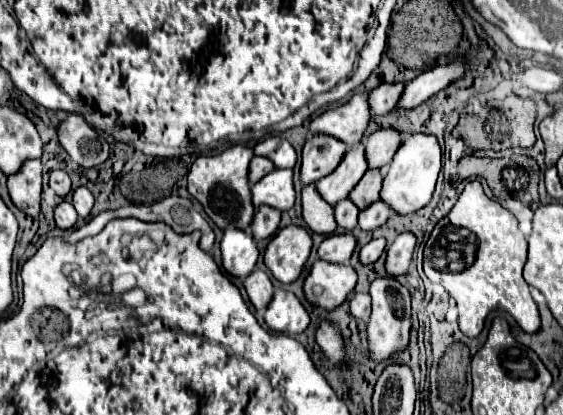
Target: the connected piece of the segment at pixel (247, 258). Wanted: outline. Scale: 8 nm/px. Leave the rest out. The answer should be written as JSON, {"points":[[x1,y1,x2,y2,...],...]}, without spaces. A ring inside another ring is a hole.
{"points":[[225,230,221,240,221,262,227,274,235,278,247,278,259,258,257,242,249,232]]}

